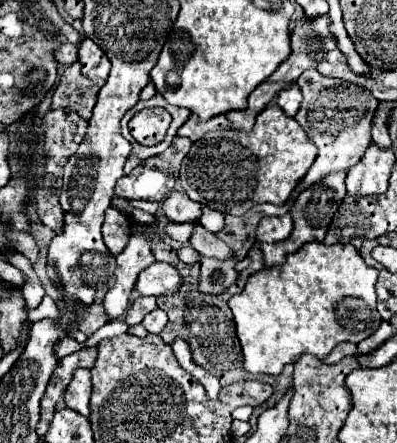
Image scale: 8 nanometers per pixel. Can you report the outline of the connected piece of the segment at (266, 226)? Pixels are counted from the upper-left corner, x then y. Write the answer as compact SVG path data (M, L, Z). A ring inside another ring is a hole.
M290 213L282 217L264 217L258 225L258 243L278 243L288 239L292 233Z

